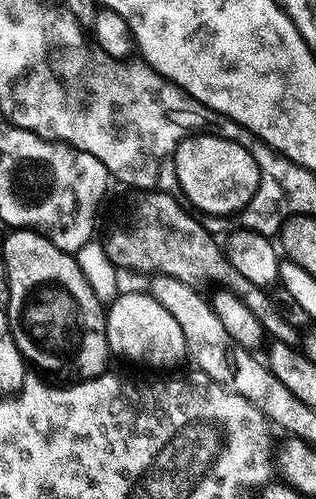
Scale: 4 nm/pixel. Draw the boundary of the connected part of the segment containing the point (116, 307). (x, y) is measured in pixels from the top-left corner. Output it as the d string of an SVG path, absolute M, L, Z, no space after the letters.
M150 291L127 292L110 301L106 309L107 347L112 357L132 360L135 364L144 364L147 368L175 368L182 360L188 359L185 334L177 326L177 318L151 297Z

